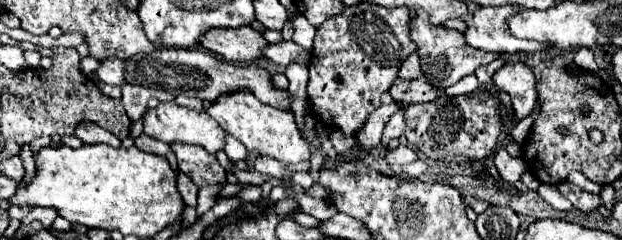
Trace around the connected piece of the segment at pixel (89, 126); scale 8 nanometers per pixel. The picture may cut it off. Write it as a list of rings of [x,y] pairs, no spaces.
[[[82,122],[82,124],[76,128],[74,134],[76,134],[84,144],[110,144],[110,146],[114,146],[114,148],[120,146],[120,140],[118,140],[112,132],[100,128],[100,126],[92,124],[92,122]]]

